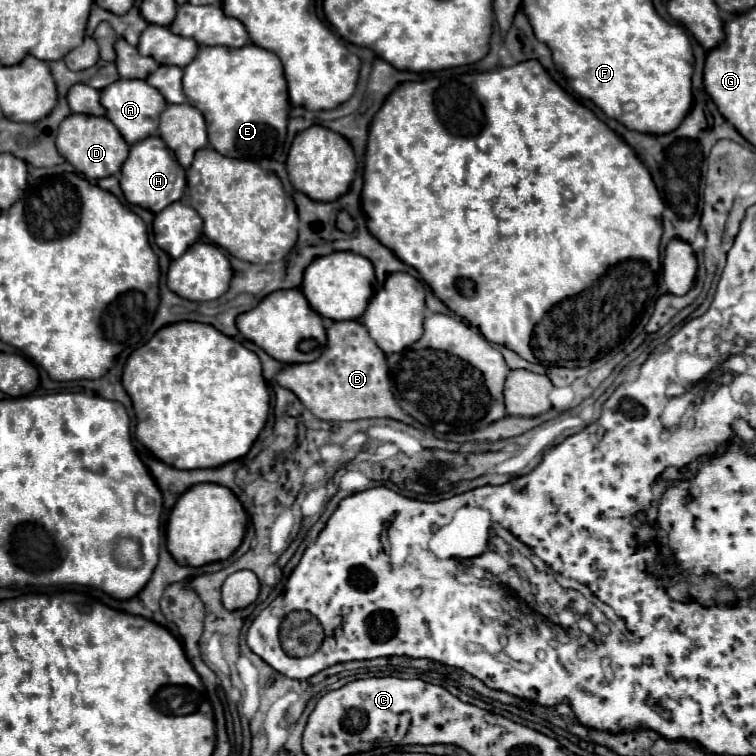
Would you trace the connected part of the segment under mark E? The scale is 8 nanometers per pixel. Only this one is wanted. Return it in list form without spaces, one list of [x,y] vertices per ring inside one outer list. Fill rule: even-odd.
[[[254,44],[242,48],[202,46],[198,56],[184,68],[182,86],[188,102],[204,114],[208,142],[216,152],[254,162],[280,156],[290,102],[284,70],[274,52]]]

